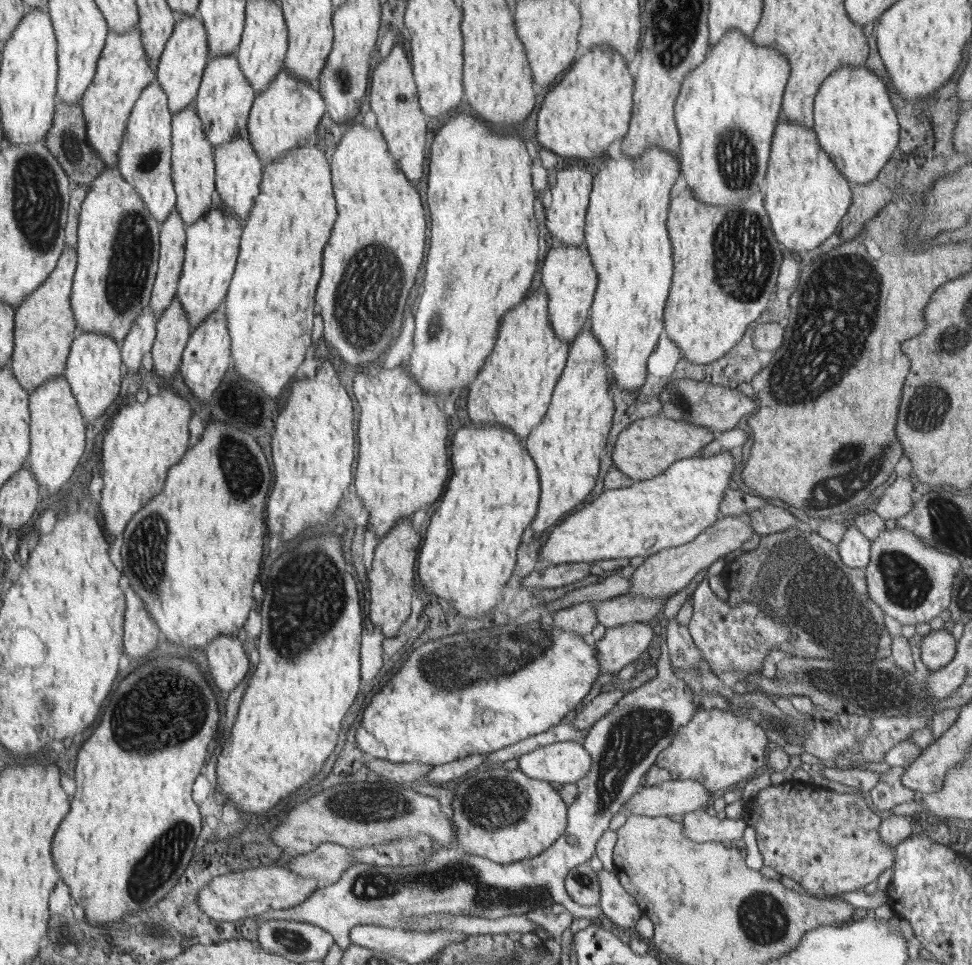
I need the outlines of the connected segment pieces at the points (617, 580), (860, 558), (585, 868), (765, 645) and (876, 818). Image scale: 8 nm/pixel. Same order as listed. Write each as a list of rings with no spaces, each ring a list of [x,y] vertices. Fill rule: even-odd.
[[[613,573],[607,576],[603,582],[596,582],[592,585],[581,587],[570,592],[560,600],[554,600],[545,604],[549,610],[562,610],[574,604],[585,602],[600,602],[615,599],[616,597],[628,594],[630,591],[631,578],[624,578],[621,574]]]
[[[850,525],[837,547],[842,562],[850,568],[864,569],[869,563],[871,540],[866,538],[858,528]]]
[[[589,863],[568,872],[566,887],[571,899],[582,906],[596,906],[601,901],[601,884],[597,871]]]
[[[722,557],[707,569],[708,574],[692,595],[693,613],[687,628],[696,648],[703,655],[707,668],[730,682],[736,674],[761,673],[766,656],[775,652],[777,644],[790,640],[790,628],[782,620],[766,616],[766,608],[757,604],[740,603],[730,607],[726,599],[720,599],[716,594],[712,594],[708,583],[710,577],[726,572],[727,565],[725,558]]]
[[[792,780],[791,782],[787,781],[778,785],[770,785],[769,787],[762,789],[762,791],[760,791],[760,793],[758,793],[750,803],[746,804],[746,813],[748,813],[748,810],[752,807],[752,803],[756,805],[756,810],[761,811],[762,816],[762,819],[752,827],[755,829],[757,834],[757,844],[762,853],[764,865],[770,866],[770,868],[773,868],[782,876],[789,876],[796,882],[799,882],[808,894],[812,894],[811,896],[816,894],[817,896],[824,898],[825,896],[834,894],[839,897],[843,892],[852,892],[866,886],[866,884],[870,884],[870,882],[877,882],[878,877],[882,872],[884,872],[884,870],[888,870],[888,868],[892,868],[894,866],[895,848],[884,844],[878,832],[881,823],[879,812],[876,812],[872,806],[868,806],[868,803],[866,803],[866,801],[856,793],[841,794],[831,789],[814,785],[810,782],[805,783],[802,781]]]

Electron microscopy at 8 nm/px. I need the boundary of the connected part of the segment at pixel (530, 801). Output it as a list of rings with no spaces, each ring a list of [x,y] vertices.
[[[483,767],[466,776],[454,790],[452,800],[454,816],[452,818],[457,832],[458,848],[470,854],[488,857],[498,864],[510,864],[524,858],[531,859],[556,842],[566,828],[566,810],[568,806],[560,798],[559,790],[552,783],[536,780],[520,769],[507,770],[503,767]]]

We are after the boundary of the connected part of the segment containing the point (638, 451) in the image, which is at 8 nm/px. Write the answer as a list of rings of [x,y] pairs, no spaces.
[[[660,415],[634,421],[616,439],[612,452],[612,464],[624,472],[630,480],[644,481],[668,471],[676,462],[696,457],[696,454],[714,441],[712,429],[677,421]]]

